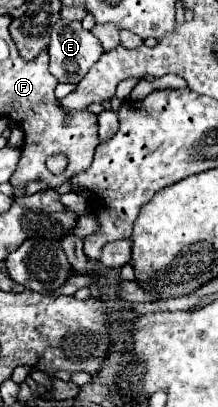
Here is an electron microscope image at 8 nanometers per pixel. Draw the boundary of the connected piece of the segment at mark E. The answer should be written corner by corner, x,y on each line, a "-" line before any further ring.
60,19
50,33
50,73
60,83
80,83
90,67
100,59
102,45
84,31
80,21

